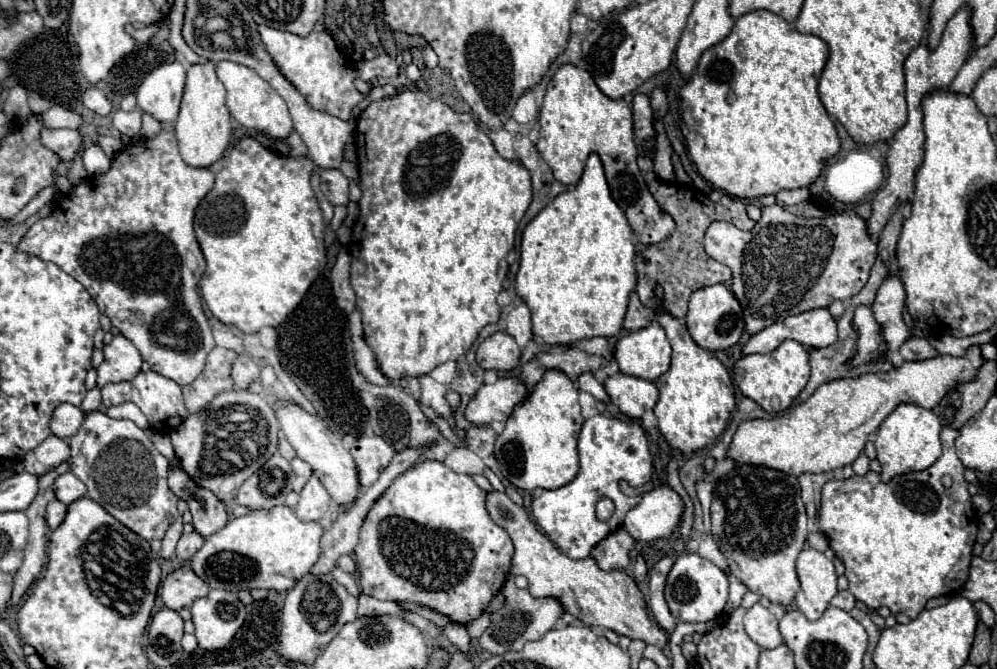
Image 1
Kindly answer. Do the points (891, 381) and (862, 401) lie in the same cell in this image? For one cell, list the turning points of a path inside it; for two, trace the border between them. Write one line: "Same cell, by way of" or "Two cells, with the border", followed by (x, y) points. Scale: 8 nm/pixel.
Same cell, by way of (892, 389), (883, 385)

